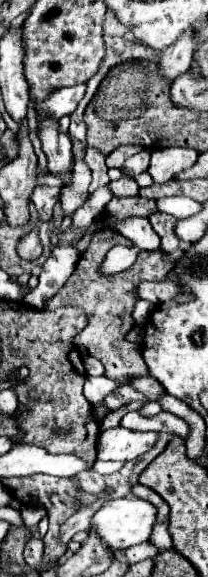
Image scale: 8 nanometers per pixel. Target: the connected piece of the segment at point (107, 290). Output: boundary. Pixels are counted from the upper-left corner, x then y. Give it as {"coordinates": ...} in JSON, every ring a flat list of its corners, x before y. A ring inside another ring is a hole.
{"coordinates":[[103,229,103,231,95,233,87,251,79,257,73,275,63,285,63,289,59,289,59,293,45,303,45,309,57,309,57,307,65,307,65,305,83,309,87,313,89,325,79,333,79,347,85,347,91,357,97,357,103,363,103,367,107,369,107,377,111,381,125,383,131,377,149,375,147,365,141,355,140,344,124,340,133,327,131,311,133,311,133,305,137,299,135,287,141,279,163,281,165,275,173,269,173,263,165,261,165,255,159,249,157,251,139,251,137,261,127,271,121,271,115,275,105,275,99,271,99,267,105,259,107,249,111,249,113,245,133,247,133,243,127,237,123,237,121,233,117,233,115,229]]}

